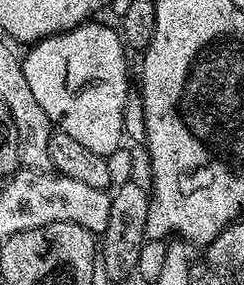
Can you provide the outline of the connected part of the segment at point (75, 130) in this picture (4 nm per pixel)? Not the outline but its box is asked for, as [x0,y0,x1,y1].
[22,22,127,157]

